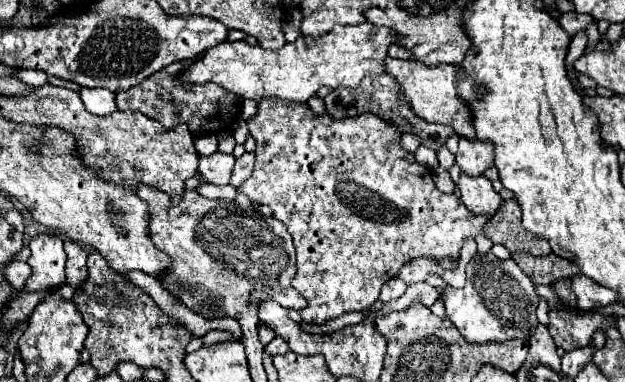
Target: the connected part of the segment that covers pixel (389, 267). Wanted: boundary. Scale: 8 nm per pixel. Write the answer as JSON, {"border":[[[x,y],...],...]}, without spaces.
{"border":[[[260,98],[256,114],[250,120],[246,120],[246,122],[248,122],[250,136],[256,140],[256,150],[254,150],[256,166],[254,166],[252,176],[240,186],[240,190],[250,200],[270,206],[272,212],[274,212],[272,216],[276,220],[280,220],[288,228],[288,232],[290,232],[290,236],[294,240],[298,270],[296,270],[296,276],[292,280],[292,286],[308,302],[308,306],[300,312],[304,322],[322,324],[322,322],[326,322],[330,318],[336,318],[336,316],[340,316],[344,312],[364,312],[368,306],[372,306],[378,300],[382,284],[386,284],[390,278],[398,276],[398,270],[406,262],[410,262],[412,258],[418,258],[418,256],[432,256],[432,258],[452,256],[452,258],[458,258],[464,240],[478,236],[482,232],[482,228],[486,226],[486,222],[494,216],[494,214],[472,214],[456,194],[440,192],[436,188],[434,180],[432,180],[432,172],[426,166],[418,164],[412,152],[406,152],[400,146],[402,130],[398,126],[392,126],[390,122],[382,120],[380,116],[376,116],[372,112],[364,112],[364,114],[356,114],[356,116],[350,116],[350,118],[336,120],[328,112],[314,114],[306,102],[304,104],[296,104],[296,102],[288,102],[288,100],[282,100],[282,98]]]}

